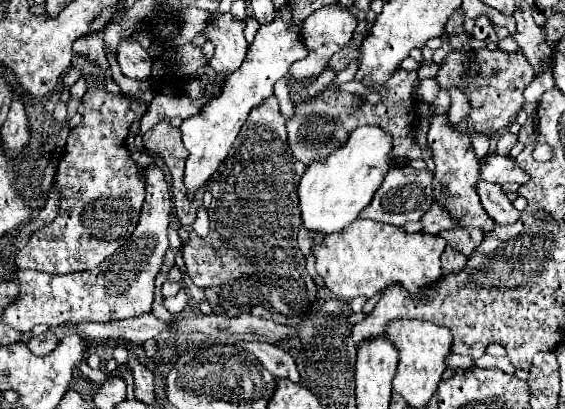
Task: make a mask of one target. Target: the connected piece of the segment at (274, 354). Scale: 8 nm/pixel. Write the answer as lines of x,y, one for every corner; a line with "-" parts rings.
235,342
235,346
239,350
245,350
249,354
253,354
275,378
289,378
293,382
299,382
299,372
295,366
295,360
291,358
289,352
285,352
283,348
279,348
277,344
269,344
269,342

